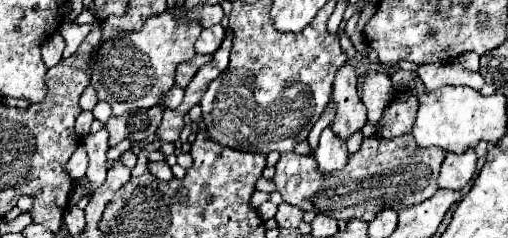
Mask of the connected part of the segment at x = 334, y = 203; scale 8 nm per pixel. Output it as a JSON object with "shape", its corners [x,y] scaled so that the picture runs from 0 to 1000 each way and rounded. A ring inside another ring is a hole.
{"shape":[[[809,563],[781,571],[774,588],[742,588],[719,580],[715,613],[703,647],[687,655],[683,697],[671,723],[636,731],[624,706],[624,672],[616,655],[589,655],[581,639],[557,647],[537,765],[545,773],[545,807],[561,849],[600,882],[600,891],[632,891],[640,908],[663,924],[707,916],[730,933],[738,899],[758,874],[785,882],[793,866],[829,857],[848,832],[860,790],[911,798],[919,765],[931,748],[939,714],[939,655],[931,630],[915,647],[880,647],[872,622],[829,622],[813,588]],[[872,681],[872,697],[868,697]],[[868,706],[868,731],[864,731]],[[864,739],[864,782],[860,782]]]}

